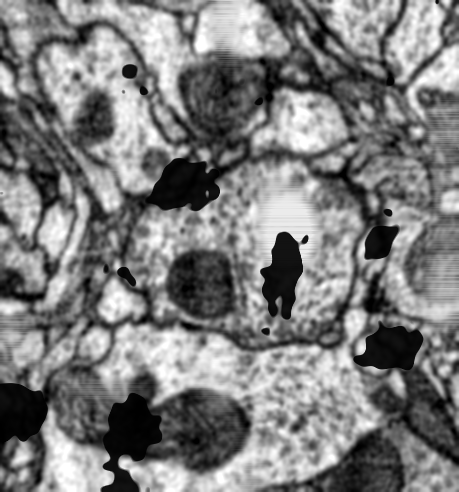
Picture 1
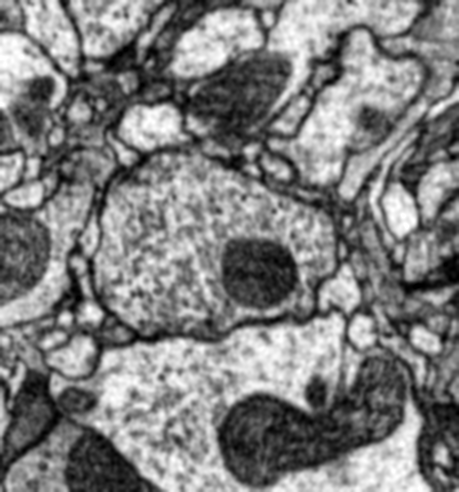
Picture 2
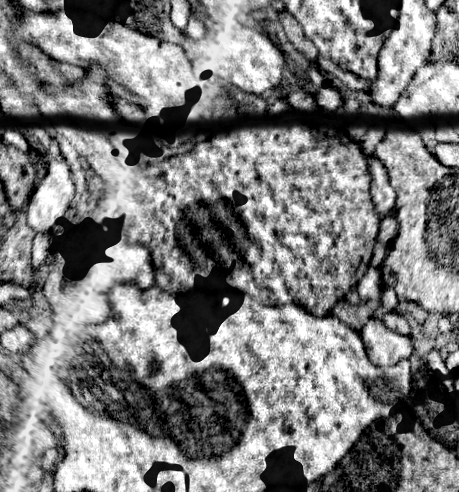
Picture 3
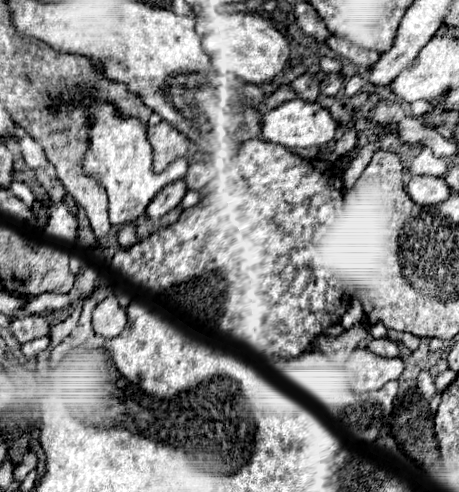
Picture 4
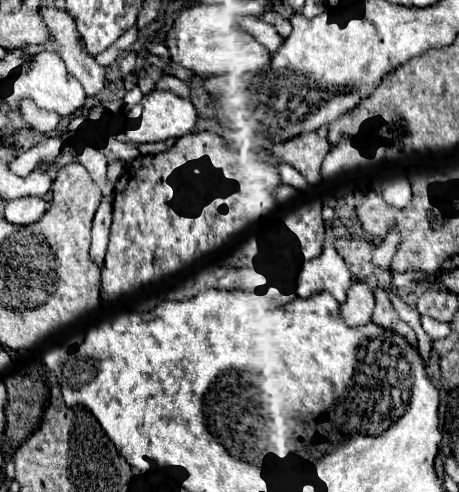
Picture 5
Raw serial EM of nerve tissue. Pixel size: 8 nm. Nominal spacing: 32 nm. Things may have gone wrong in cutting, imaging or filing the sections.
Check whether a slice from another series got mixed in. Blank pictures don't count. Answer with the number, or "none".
none

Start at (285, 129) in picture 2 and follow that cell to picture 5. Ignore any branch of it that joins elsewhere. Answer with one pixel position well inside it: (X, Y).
(304, 155)

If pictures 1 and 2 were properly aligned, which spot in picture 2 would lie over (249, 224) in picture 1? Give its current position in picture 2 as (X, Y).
(199, 211)

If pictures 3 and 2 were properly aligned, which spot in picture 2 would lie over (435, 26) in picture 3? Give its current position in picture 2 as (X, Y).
(20, 1)

